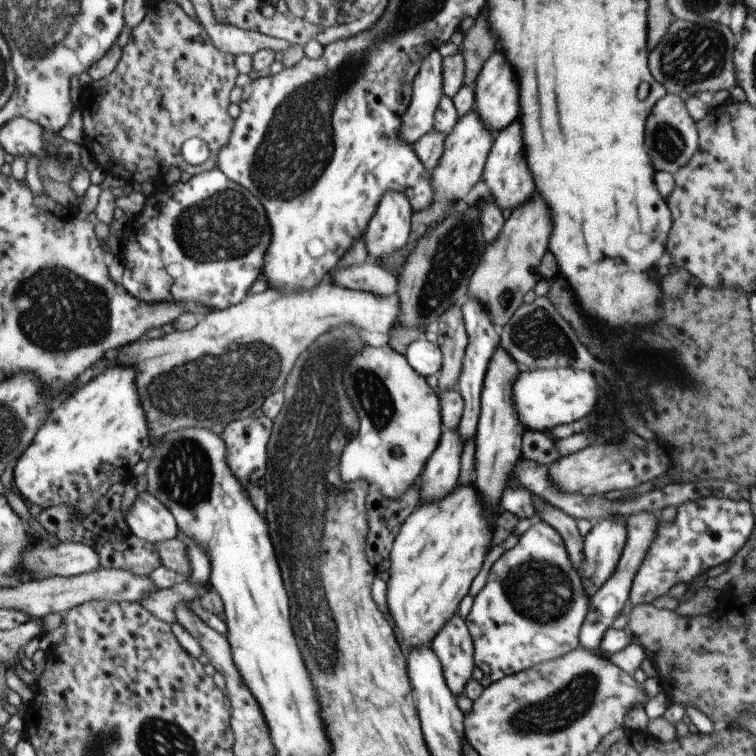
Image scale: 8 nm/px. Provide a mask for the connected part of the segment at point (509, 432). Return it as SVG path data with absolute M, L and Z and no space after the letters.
M500 345L494 350L488 370L484 377L481 394L480 420L476 432L476 488L480 490L488 508L494 508L500 500L504 488L508 488L508 478L514 462L520 458L520 442L524 426L518 420L518 412L512 404L512 384L518 376L521 366Z

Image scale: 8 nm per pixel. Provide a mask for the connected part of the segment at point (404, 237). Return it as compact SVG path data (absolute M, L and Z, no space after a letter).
M394 190L384 194L363 232L366 252L372 261L378 263L384 256L400 252L408 244L412 215L408 196Z

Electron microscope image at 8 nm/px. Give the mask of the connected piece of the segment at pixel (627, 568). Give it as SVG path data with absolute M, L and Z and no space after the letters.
M636 512L636 514L630 514L628 516L626 544L618 566L614 574L610 576L610 580L600 590L596 590L596 593L589 598L590 606L588 608L588 614L584 618L579 636L580 646L586 650L598 650L604 632L611 628L612 622L621 614L626 600L629 599L629 592L634 577L654 540L654 536L656 536L656 528L658 528L659 522L660 518L656 517L656 514L652 514L652 512Z

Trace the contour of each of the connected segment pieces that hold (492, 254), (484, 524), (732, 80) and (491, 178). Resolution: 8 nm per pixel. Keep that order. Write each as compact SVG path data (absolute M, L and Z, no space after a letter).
M536 196L520 208L512 210L512 216L505 221L494 242L487 244L482 260L472 273L468 294L486 308L488 320L494 326L503 327L513 318L514 312L524 302L524 296L534 290L541 279L538 266L548 250L548 238L552 232L552 216L546 202Z
M472 484L454 488L452 494L438 502L418 504L414 512L402 524L390 553L388 570L387 603L390 620L396 632L400 632L405 651L410 648L432 646L432 640L458 612L460 602L468 595L470 586L482 570L484 559L492 546L492 522L486 510L482 510L482 500Z
M673 20L664 40L650 52L650 72L672 94L686 90L697 96L710 96L719 90L731 91L737 85L734 66L737 39L730 27L719 22Z
M514 120L508 128L504 128L502 132L497 132L494 135L492 150L486 159L483 181L490 188L494 202L502 211L510 209L510 206L514 208L514 206L526 202L532 196L532 192L536 190L532 172L528 168L526 154L524 154L524 138L522 138L520 120Z

